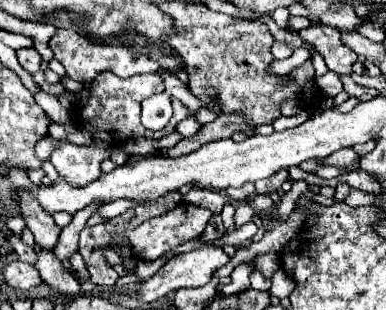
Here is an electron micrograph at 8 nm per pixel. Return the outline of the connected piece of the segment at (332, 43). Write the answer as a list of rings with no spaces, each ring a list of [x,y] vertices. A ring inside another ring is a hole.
[[[310,26],[310,28],[300,30],[300,36],[310,46],[316,46],[314,50],[318,50],[324,56],[326,66],[332,72],[336,72],[340,76],[352,74],[352,64],[356,62],[356,54],[350,48],[342,46],[342,38],[340,38],[338,30],[334,30],[330,26]]]

